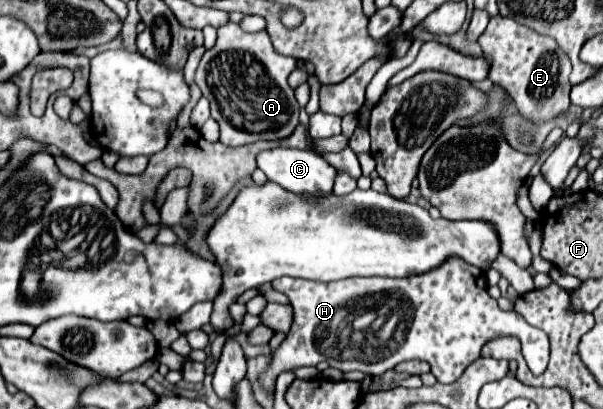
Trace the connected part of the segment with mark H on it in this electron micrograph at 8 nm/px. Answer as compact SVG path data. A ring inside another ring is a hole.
M447 259L443 267L435 267L435 271L427 271L423 275L409 275L407 279L391 279L391 277L351 277L341 279L335 283L317 283L307 279L295 279L295 277L279 277L273 283L273 289L279 293L285 293L291 299L291 307L295 311L293 325L285 337L285 341L273 351L271 365L259 375L259 383L267 393L275 393L275 381L283 371L293 371L307 365L317 365L319 361L327 361L329 367L335 367L339 371L363 371L367 375L383 375L385 371L393 369L397 363L407 359L423 359L431 365L431 373L437 377L439 383L453 383L461 377L461 373L479 359L481 347L499 335L515 335L525 345L525 357L531 365L533 375L541 375L549 361L549 339L543 331L531 327L525 323L525 319L513 311L501 311L497 301L487 295L487 281L485 271L471 267L469 263L463 263L463 259ZM377 307L389 307L391 313L395 313L397 329L393 331L391 339L385 347L373 347L373 345L355 345L351 343L353 335L353 319L357 315L367 313L369 309Z

